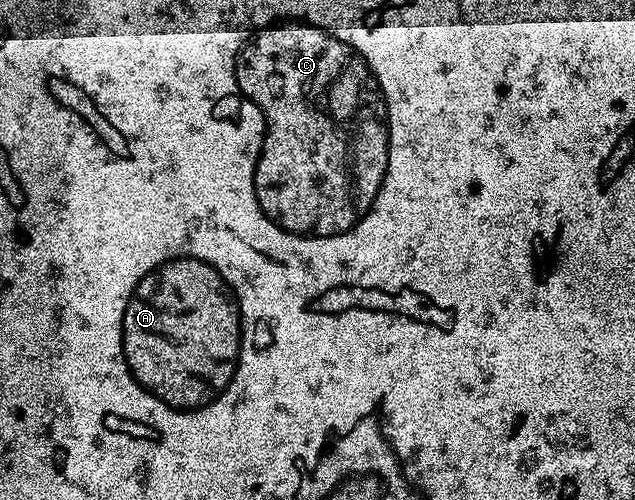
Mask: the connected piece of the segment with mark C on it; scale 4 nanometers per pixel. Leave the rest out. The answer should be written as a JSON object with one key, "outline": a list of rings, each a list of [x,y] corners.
{"outline":[[[277,22],[267,28],[261,28],[240,49],[240,54],[236,57],[236,81],[241,93],[264,116],[264,145],[260,147],[260,158],[256,161],[256,197],[260,209],[280,228],[287,226],[288,204],[296,204],[296,196],[300,196],[300,200],[304,200],[304,196],[332,196],[332,176],[344,176],[344,160],[360,160],[360,156],[364,156],[364,144],[360,144],[360,136],[388,136],[388,110],[384,95],[380,93],[376,77],[369,70],[368,63],[349,44],[342,43],[329,32],[323,32],[312,24]]]}

